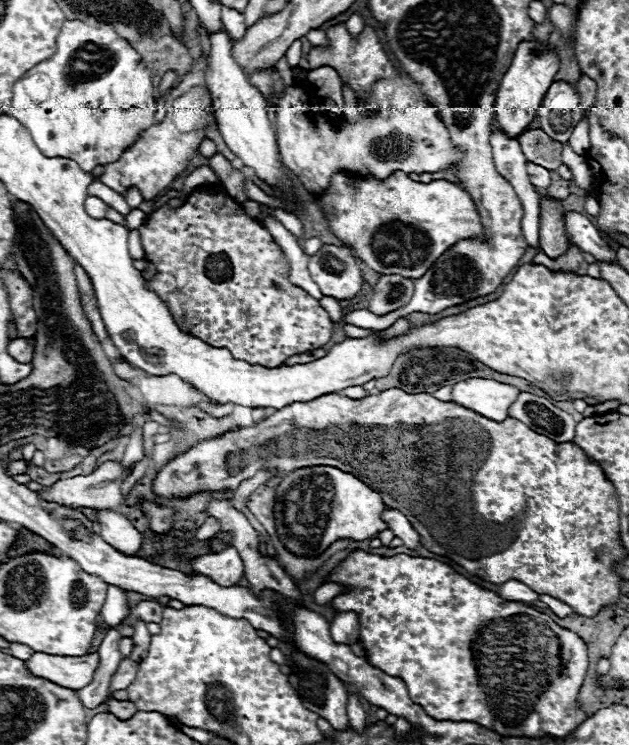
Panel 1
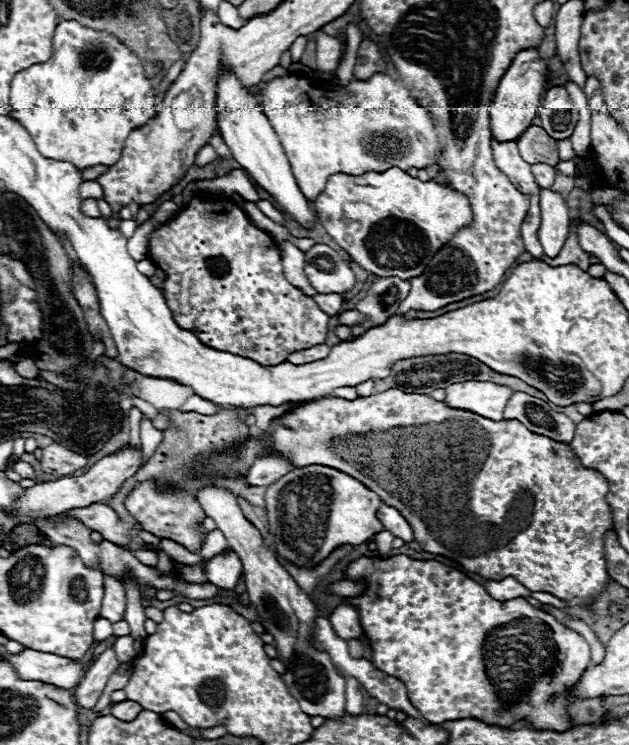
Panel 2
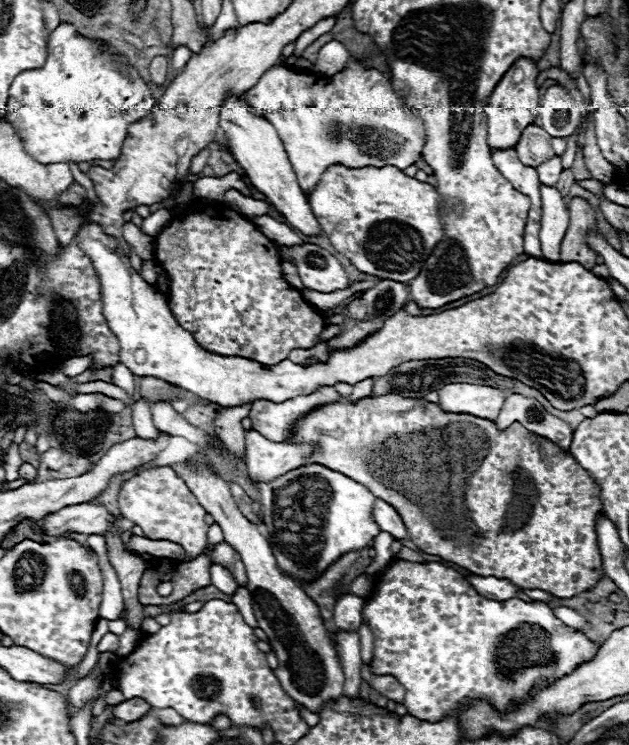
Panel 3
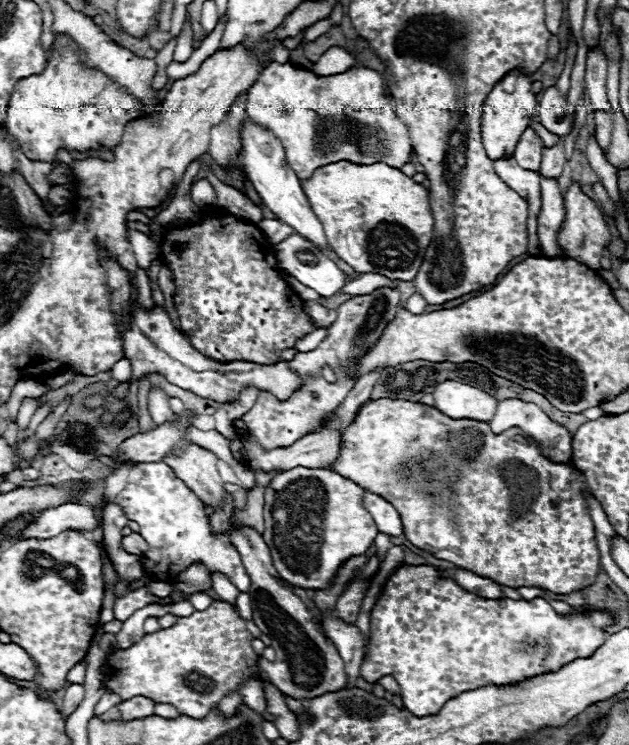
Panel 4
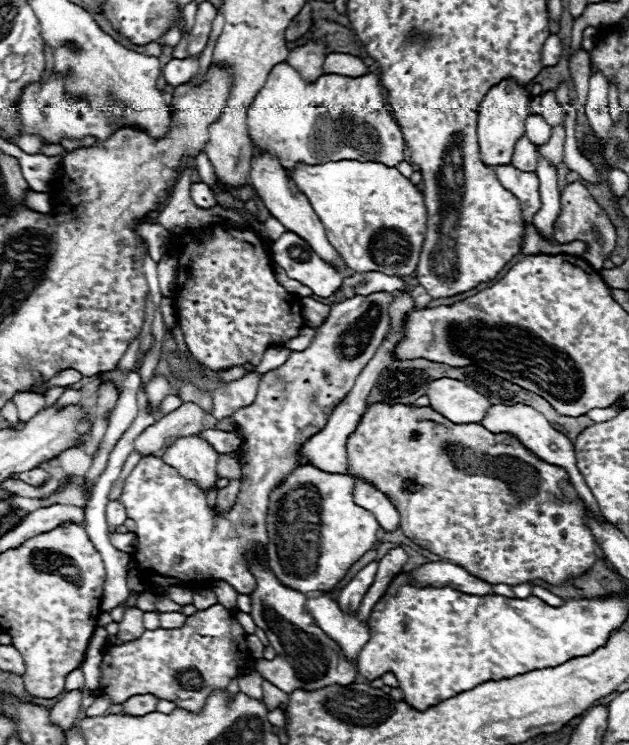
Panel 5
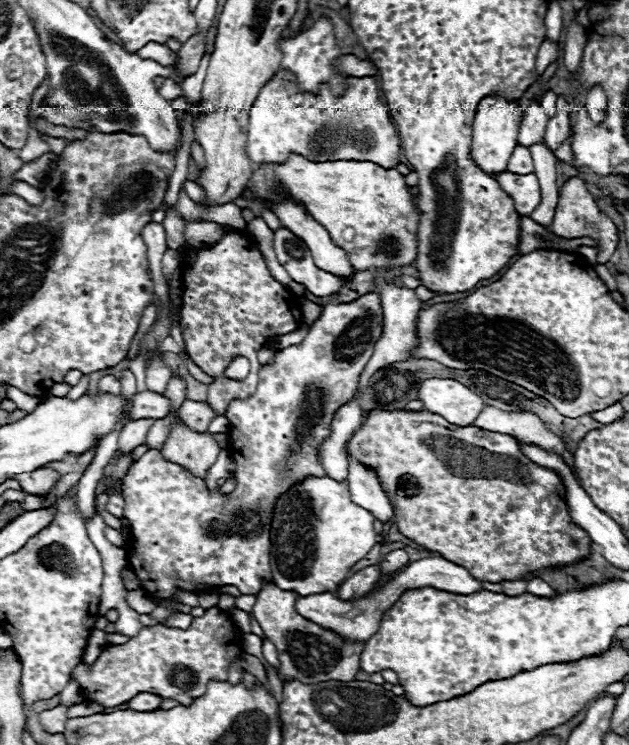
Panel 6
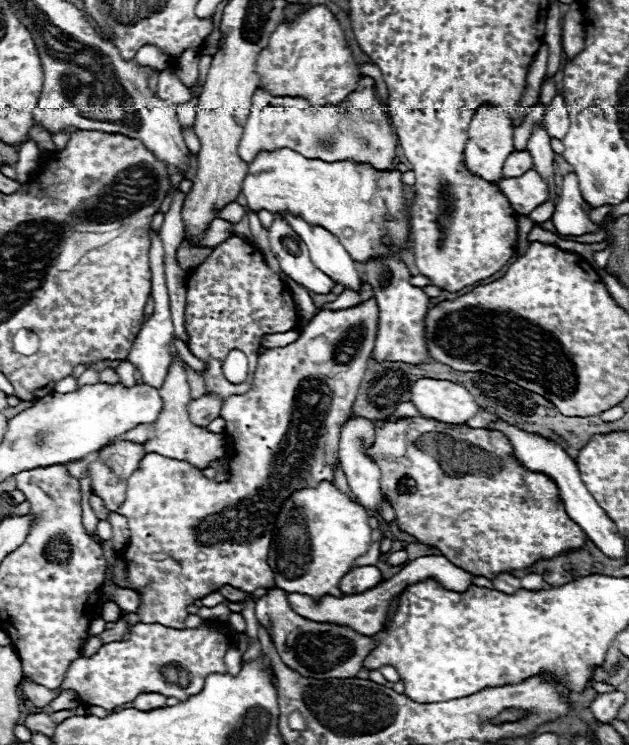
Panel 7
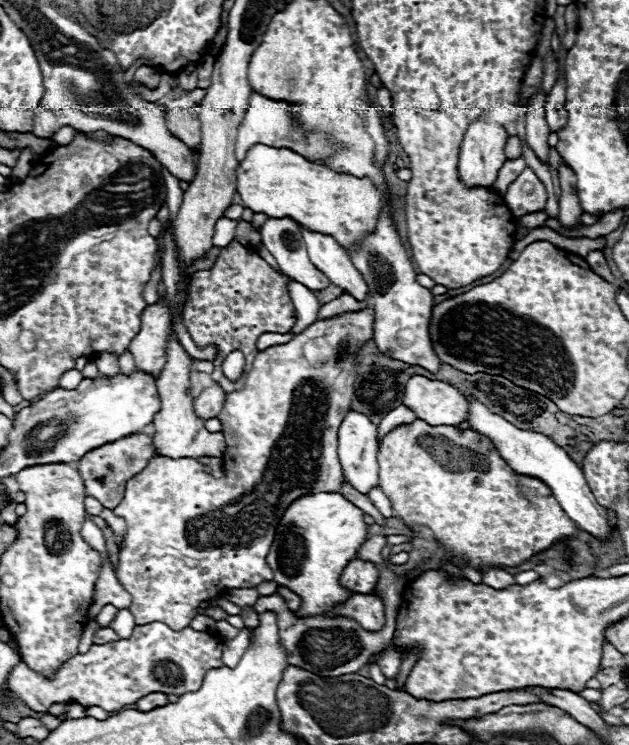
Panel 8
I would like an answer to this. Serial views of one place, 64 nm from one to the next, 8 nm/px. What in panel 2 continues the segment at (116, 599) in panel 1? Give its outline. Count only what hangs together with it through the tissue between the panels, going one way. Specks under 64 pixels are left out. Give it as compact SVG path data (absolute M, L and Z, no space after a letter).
M106 574L106 578L104 578L104 600L102 600L100 616L110 620L110 622L118 622L124 618L124 610L126 610L124 586L114 576Z

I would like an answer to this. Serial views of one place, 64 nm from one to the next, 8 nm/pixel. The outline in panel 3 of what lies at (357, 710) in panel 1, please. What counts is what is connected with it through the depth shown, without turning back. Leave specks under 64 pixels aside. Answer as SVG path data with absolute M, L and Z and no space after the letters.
M338 628L334 630L336 634L336 646L338 646L338 654L342 660L342 668L344 668L344 694L350 698L356 698L360 694L360 636L358 632L340 632Z

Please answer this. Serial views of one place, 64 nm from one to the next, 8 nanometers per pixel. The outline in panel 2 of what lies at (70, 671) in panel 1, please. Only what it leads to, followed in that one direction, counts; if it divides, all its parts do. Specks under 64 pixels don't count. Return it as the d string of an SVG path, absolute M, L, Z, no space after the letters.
M114 635L103 640L94 650L92 660L86 664L82 660L72 662L62 656L36 652L30 648L24 648L20 654L2 654L12 668L18 672L22 680L38 680L44 684L54 684L58 688L74 688L82 682L86 670L92 666L92 662L108 647L112 646L116 637Z

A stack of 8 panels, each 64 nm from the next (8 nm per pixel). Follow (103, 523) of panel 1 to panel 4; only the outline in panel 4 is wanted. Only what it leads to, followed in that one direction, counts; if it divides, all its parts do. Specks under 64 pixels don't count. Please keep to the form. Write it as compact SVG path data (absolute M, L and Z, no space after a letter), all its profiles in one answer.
M68 502L58 508L48 508L48 510L40 512L14 540L50 538L50 536L56 536L68 528L90 532L94 526L96 526L96 518L94 518L90 506Z

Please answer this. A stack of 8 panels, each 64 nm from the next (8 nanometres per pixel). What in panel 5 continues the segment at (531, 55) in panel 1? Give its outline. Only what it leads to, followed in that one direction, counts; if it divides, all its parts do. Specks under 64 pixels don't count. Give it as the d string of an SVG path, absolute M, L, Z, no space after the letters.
M500 82L486 94L486 98L480 102L478 124L476 124L480 158L486 166L510 164L514 146L524 134L524 120L528 118L528 114L530 114L530 102L526 90L520 88L516 82Z

